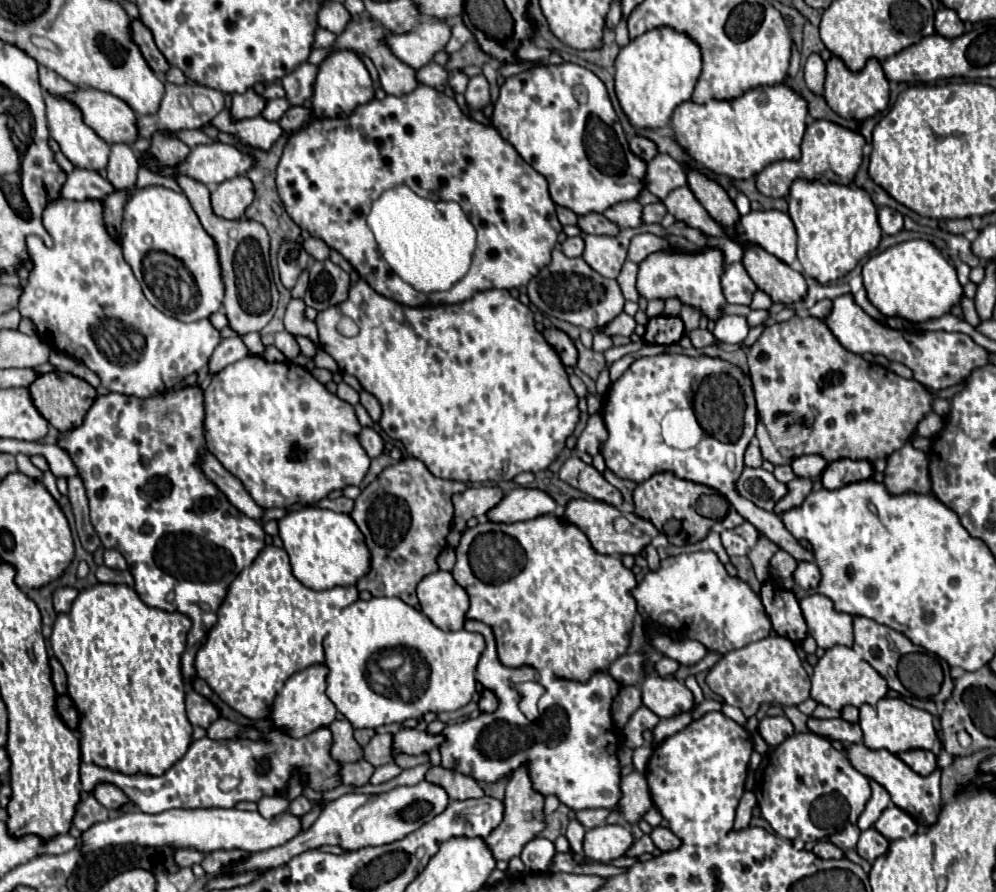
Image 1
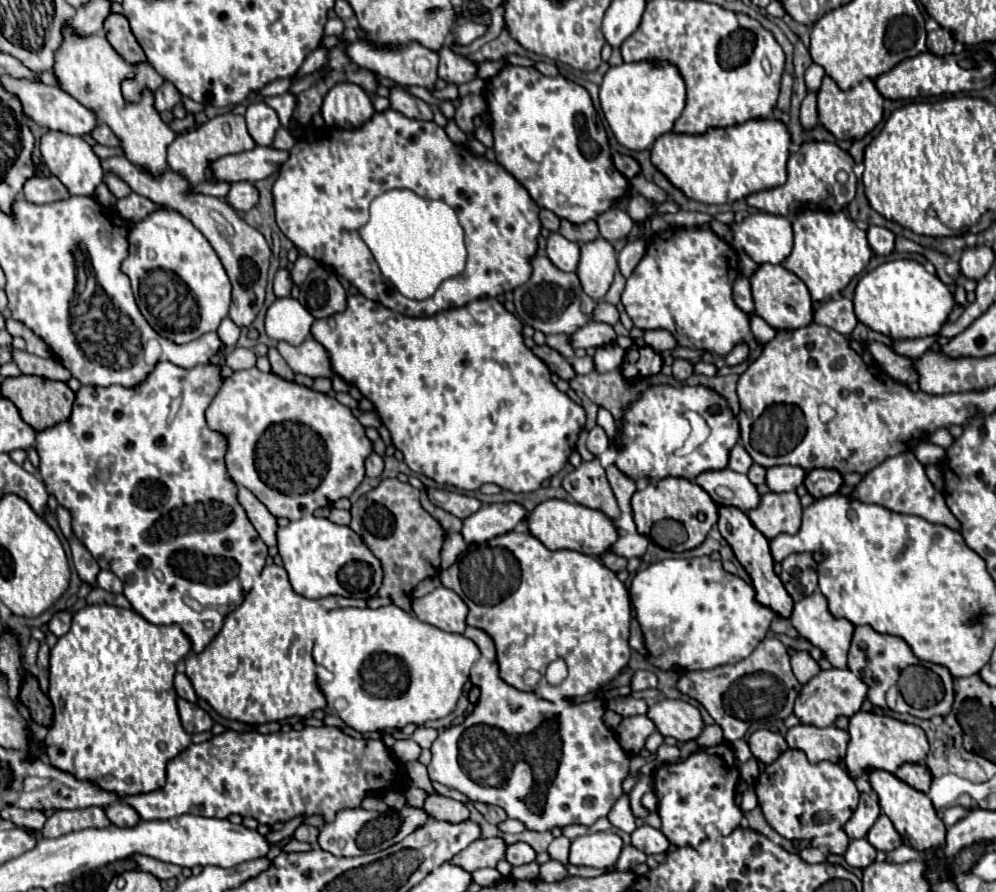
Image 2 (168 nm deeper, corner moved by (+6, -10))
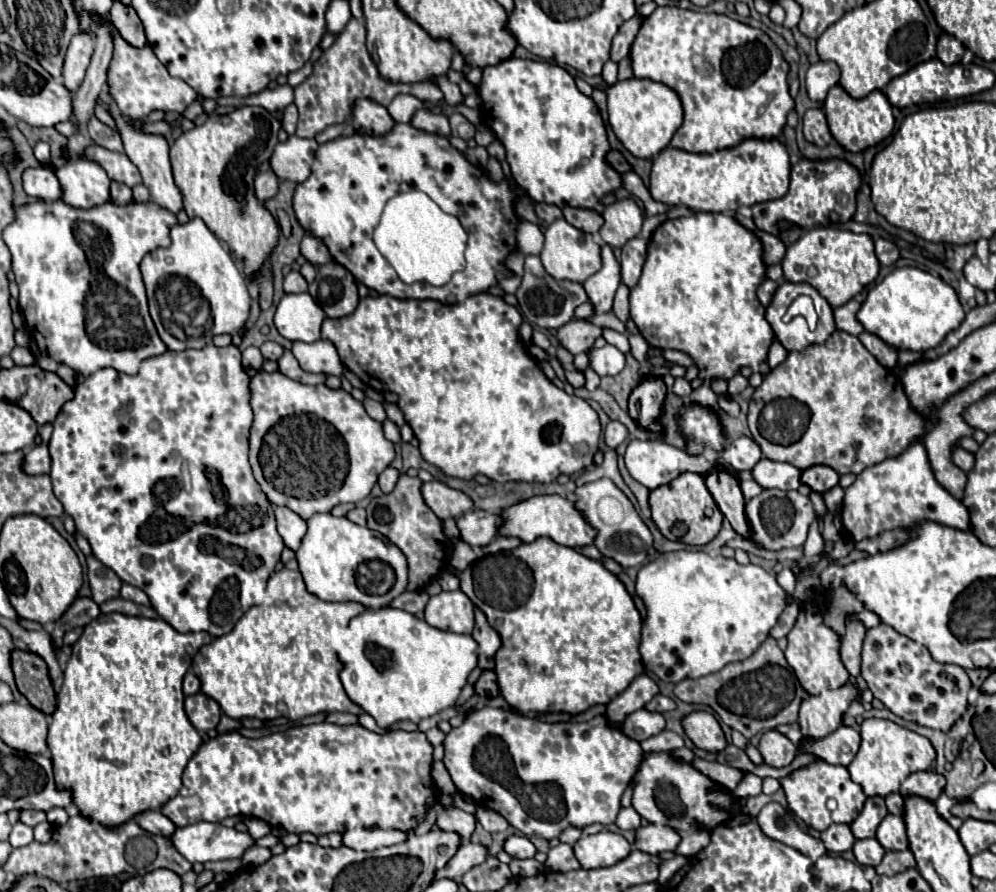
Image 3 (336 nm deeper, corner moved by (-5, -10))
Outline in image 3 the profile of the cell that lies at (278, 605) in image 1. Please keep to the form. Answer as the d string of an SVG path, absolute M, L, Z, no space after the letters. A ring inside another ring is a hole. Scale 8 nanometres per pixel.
M279 570L267 582L267 594L259 606L249 608L243 618L235 624L229 634L215 638L211 644L203 646L193 658L193 672L201 680L201 692L221 706L229 718L291 718L299 720L319 712L351 712L359 714L361 708L351 702L339 680L343 664L337 656L337 641L349 643L344 630L351 618L367 610L357 602L323 602L311 592L307 592L303 576L299 570Z

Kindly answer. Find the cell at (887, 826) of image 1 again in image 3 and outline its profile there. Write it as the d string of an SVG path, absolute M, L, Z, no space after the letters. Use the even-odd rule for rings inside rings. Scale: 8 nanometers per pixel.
M887 814L877 828L877 840L885 850L907 850L909 840L907 840L907 834L905 834L903 816Z

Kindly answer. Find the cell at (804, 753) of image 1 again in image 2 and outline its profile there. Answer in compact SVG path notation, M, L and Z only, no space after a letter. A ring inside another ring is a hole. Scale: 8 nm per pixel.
M786 750L784 754L780 754L778 760L768 764L754 782L754 792L758 798L758 806L762 808L762 814L770 824L770 828L774 828L780 836L788 840L814 840L816 836L826 836L844 828L844 824L850 820L860 800L860 792L854 780L842 770L840 764L834 762L810 764L802 750Z

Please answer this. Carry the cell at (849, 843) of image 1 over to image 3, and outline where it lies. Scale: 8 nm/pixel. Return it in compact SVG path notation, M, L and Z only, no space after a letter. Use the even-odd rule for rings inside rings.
M831 824L827 830L821 832L821 840L829 852L841 854L845 850L851 850L855 836L851 834L851 828L847 824Z

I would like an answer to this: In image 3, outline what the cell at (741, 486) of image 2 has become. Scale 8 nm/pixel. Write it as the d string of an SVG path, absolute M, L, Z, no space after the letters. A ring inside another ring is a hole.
M631 440L627 444L627 452L625 452L625 466L627 466L631 478L635 478L639 484L647 486L649 490L655 490L657 486L667 484L673 478L677 478L681 472L705 474L717 458L719 458L719 454L715 450L703 450L701 454L693 456L687 450L679 450L661 440Z

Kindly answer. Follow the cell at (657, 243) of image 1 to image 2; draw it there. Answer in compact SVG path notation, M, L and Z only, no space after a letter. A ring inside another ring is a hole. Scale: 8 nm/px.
M634 240L634 242L628 242L620 254L618 254L618 266L620 266L620 272L628 278L632 274L632 270L638 266L638 262L642 260L642 256L646 254L646 244L644 240Z

